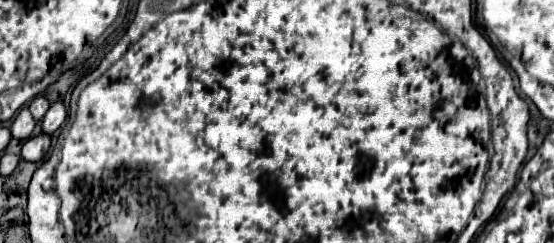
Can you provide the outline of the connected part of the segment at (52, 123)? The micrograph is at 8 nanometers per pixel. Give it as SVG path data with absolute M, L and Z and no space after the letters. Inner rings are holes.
M62 101L52 103L50 109L48 109L48 113L42 119L42 133L52 135L64 123L64 119L66 119L66 109L64 109Z

